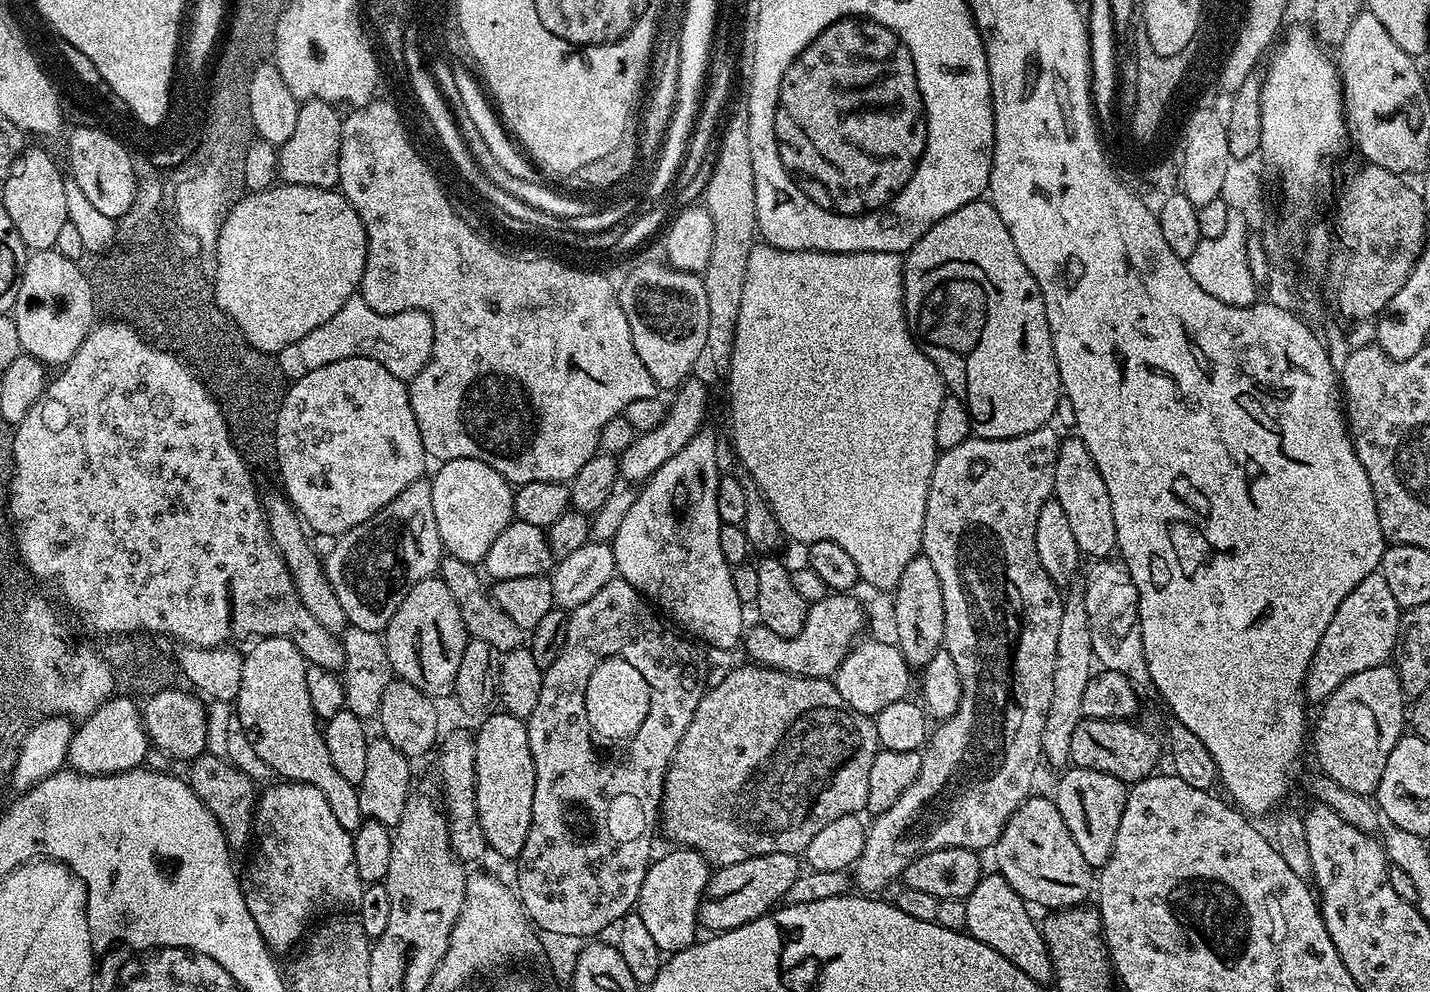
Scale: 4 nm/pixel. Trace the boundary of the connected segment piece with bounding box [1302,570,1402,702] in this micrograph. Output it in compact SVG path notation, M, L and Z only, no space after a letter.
M1378 570L1374 571L1366 578L1362 578L1362 582L1358 582L1358 586L1350 590L1350 594L1346 594L1334 618L1330 618L1330 626L1326 626L1326 634L1322 634L1322 642L1318 642L1318 650L1304 676L1303 695L1309 701L1312 699L1323 702L1330 694L1334 694L1334 690L1338 690L1338 686L1342 686L1342 682L1346 682L1346 678L1354 674L1362 674L1362 670L1370 670L1379 664L1389 663L1390 657L1396 651L1396 642L1400 639L1401 631L1402 609L1398 606L1398 602L1394 602L1394 594L1390 594L1390 586L1386 586L1386 578L1382 578Z

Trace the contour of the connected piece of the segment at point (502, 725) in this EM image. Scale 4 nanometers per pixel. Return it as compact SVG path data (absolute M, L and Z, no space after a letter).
M503 710L493 711L491 714L483 717L479 721L480 729L475 729L474 739L474 774L476 775L476 806L474 809L474 820L478 825L478 832L484 835L484 840L497 852L500 856L505 856L506 859L515 861L520 855L522 846L526 846L526 834L530 834L530 822L532 821L532 811L534 810L534 758L530 754L530 738L528 737L528 725L525 721L519 720L517 716L511 716L509 712Z

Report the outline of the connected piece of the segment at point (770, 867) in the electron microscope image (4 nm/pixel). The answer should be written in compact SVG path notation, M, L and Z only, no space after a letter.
M762 854L758 858L746 858L746 862L734 862L717 867L709 875L708 885L704 888L704 899L700 901L699 923L709 929L709 933L729 932L746 922L754 922L759 916L767 916L783 901L784 896L794 886L800 876L802 864L796 856L790 854Z

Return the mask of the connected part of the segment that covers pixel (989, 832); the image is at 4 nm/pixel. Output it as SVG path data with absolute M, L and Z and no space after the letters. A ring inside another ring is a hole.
M1052 426L1034 430L1030 434L1022 434L1005 440L981 440L969 438L962 446L954 446L950 450L940 452L936 458L934 474L930 478L930 490L926 498L926 522L924 523L924 543L922 555L930 558L934 571L938 573L938 582L942 582L942 602L946 610L946 630L942 648L947 651L957 666L958 678L961 680L960 709L948 720L939 725L940 728L931 733L926 741L920 757L920 773L918 778L890 806L886 812L881 812L867 829L868 837L862 854L854 865L854 884L861 893L876 894L879 888L884 888L888 880L899 877L904 873L912 860L919 856L930 854L931 851L948 847L962 847L973 850L991 849L1000 837L1000 829L1004 823L1018 810L1018 806L1027 800L1033 791L1032 779L1036 776L1036 763L1042 760L1042 730L1046 726L1046 714L1050 710L1050 698L1054 690L1054 658L1058 650L1058 626L1062 623L1061 589L1042 570L1042 562L1038 562L1038 546L1034 546L1034 526L1038 526L1038 510L1044 503L1053 499L1054 493L1054 462L1060 449L1061 437L1056 436ZM970 460L976 460L974 474L970 478Z

